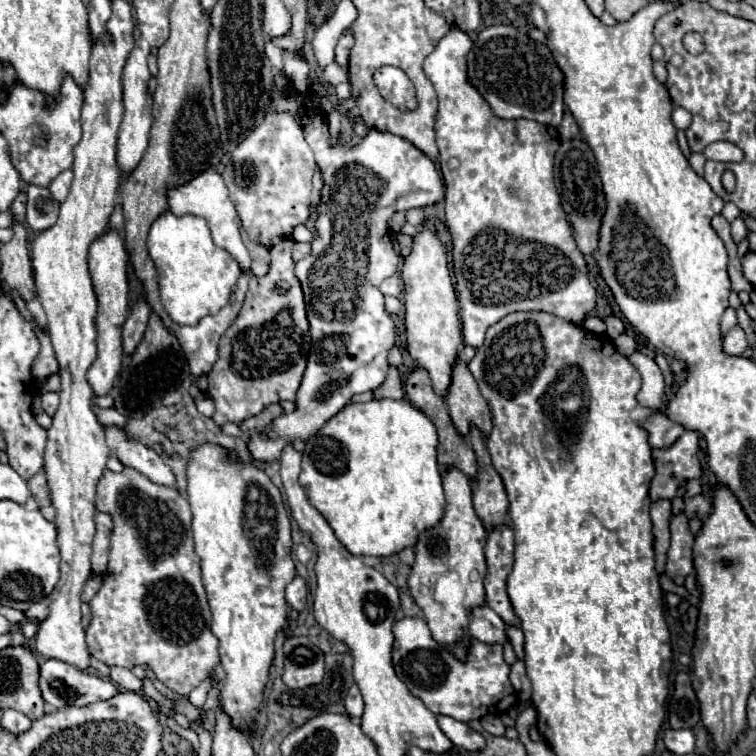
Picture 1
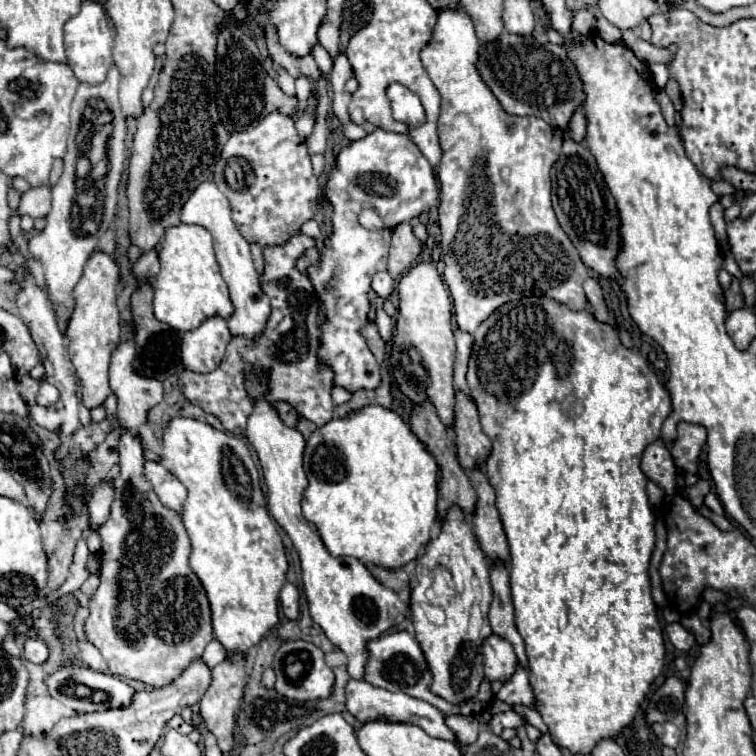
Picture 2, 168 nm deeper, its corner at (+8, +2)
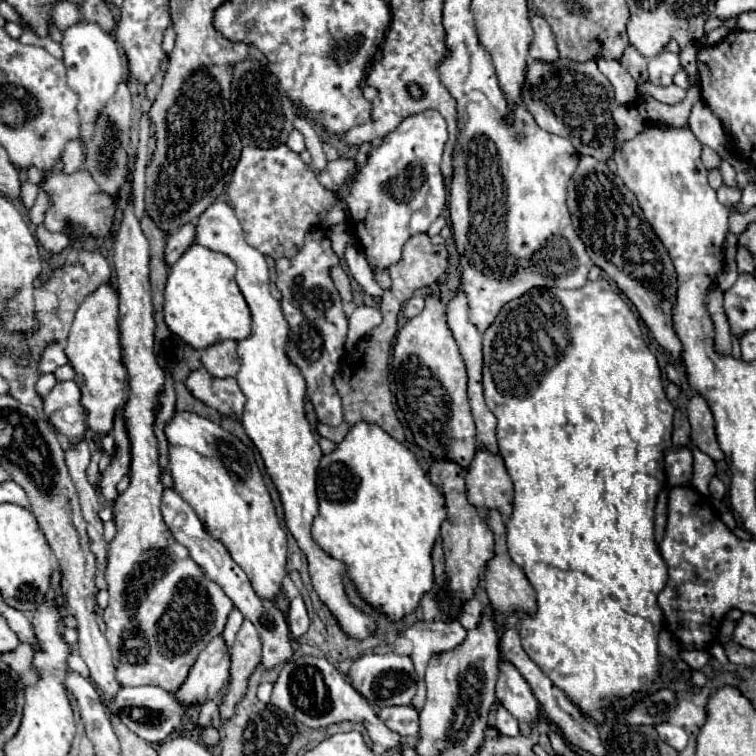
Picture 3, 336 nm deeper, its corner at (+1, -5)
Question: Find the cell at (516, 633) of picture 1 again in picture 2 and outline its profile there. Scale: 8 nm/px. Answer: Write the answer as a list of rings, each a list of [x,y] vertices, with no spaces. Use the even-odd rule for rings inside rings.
[[[517,666],[517,672],[509,680],[509,684],[505,684],[501,688],[497,698],[507,702],[507,704],[523,704],[523,706],[529,706],[529,708],[537,708],[535,694],[533,694],[533,688],[529,684],[529,674],[523,666]]]

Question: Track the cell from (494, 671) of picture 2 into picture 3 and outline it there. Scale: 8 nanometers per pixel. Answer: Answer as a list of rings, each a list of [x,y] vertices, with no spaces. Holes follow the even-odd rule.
[[[500,661],[498,665],[500,675],[496,683],[496,699],[502,707],[506,707],[520,723],[520,733],[528,735],[532,729],[532,723],[536,723],[540,705],[530,689],[530,685],[524,681],[520,671],[508,663]]]

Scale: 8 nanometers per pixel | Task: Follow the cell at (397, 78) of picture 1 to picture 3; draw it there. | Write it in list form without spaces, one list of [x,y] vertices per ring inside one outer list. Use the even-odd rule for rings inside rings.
[[[422,111],[410,117],[404,117],[402,123],[388,133],[378,147],[374,147],[368,155],[368,161],[358,167],[352,175],[350,189],[342,195],[348,205],[350,217],[348,221],[356,225],[356,241],[364,249],[366,261],[372,269],[388,269],[392,263],[398,263],[402,245],[416,233],[427,232],[432,221],[442,213],[446,205],[446,187],[440,173],[440,157],[446,145],[446,121],[436,111]]]

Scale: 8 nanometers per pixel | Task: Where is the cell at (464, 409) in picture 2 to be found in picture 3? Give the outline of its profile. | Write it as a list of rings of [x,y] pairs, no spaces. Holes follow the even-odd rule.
[[[478,445],[476,455],[466,473],[468,501],[480,507],[496,507],[504,519],[512,511],[512,481],[506,473],[500,453],[492,453]]]

